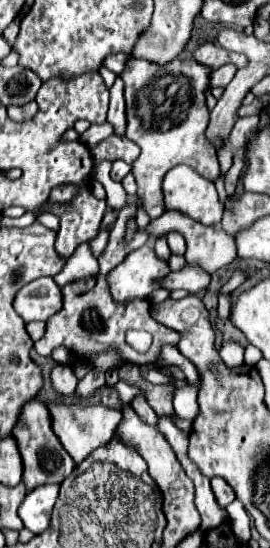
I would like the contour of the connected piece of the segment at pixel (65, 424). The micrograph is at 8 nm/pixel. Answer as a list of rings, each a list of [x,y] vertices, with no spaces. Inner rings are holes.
[[[49,405],[49,413],[53,419],[53,431],[57,433],[65,451],[73,457],[75,465],[79,465],[87,455],[95,449],[107,445],[113,439],[113,429],[121,421],[121,411],[109,409],[103,405]]]

